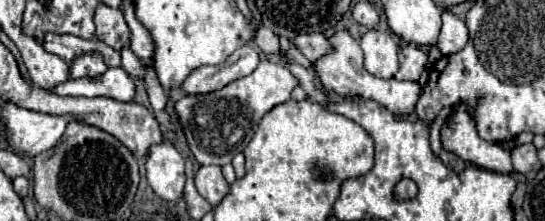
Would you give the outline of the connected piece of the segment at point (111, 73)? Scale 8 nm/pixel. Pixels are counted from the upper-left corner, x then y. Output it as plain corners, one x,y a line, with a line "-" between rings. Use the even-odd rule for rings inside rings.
108,68
98,78
80,78
68,80
52,88
60,96
108,96
120,102
132,102
136,94
134,80
122,68

